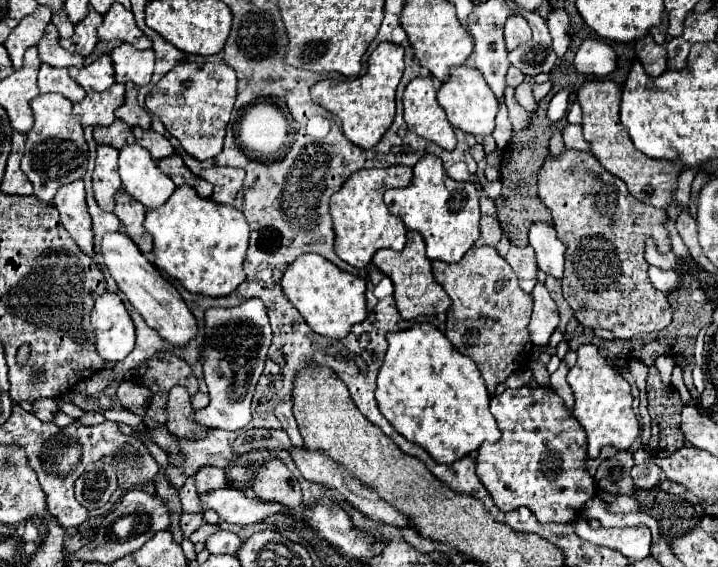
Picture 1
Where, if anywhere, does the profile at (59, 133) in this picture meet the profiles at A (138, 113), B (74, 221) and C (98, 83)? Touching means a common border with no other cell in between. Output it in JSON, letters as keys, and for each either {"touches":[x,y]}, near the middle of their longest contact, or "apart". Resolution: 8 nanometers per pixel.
{"A":"apart","B":{"touches":[63,185]},"C":"apart"}

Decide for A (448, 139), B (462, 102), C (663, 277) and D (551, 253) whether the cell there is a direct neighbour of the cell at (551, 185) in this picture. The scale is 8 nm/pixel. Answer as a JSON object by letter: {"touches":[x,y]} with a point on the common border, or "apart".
{"A":"apart","B":"apart","C":{"touches":[652,283]},"D":{"touches":[565,248]}}

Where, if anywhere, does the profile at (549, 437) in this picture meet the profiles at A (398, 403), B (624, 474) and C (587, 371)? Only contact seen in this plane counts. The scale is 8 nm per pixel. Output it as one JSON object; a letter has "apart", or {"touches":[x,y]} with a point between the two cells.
{"A":{"touches":[497,426]},"B":{"touches":[595,484]},"C":{"touches":[584,432]}}

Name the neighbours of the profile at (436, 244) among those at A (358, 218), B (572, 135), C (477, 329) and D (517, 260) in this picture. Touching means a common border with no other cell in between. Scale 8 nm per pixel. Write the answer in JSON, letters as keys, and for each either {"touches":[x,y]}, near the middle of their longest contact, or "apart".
{"A":{"touches":[386,204]},"B":"apart","C":{"touches":[452,262]},"D":"apart"}

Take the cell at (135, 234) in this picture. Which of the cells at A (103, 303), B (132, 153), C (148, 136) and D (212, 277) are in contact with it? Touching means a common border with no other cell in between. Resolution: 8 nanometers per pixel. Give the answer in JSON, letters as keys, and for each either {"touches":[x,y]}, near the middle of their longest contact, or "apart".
{"A":"apart","B":{"touches":[134,198]},"C":"apart","D":{"touches":[146,232]}}

